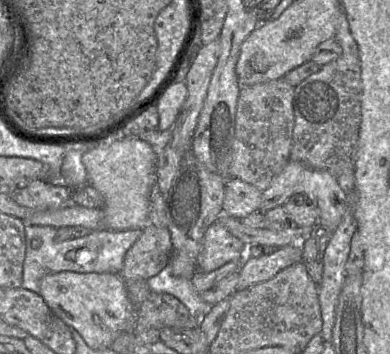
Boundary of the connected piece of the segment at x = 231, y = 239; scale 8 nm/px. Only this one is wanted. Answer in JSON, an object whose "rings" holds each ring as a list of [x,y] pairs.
{"rings":[[[215,222],[208,227],[208,229],[206,230],[206,232],[204,234],[202,249],[201,249],[201,252],[197,259],[197,270],[202,271],[202,272],[211,272],[211,271],[214,271],[214,270],[222,267],[223,265],[227,264],[228,262],[243,261],[248,248],[251,246],[253,246],[253,245],[246,245],[241,240],[239,240],[238,238],[233,236],[224,227],[224,225],[222,223]]]}

